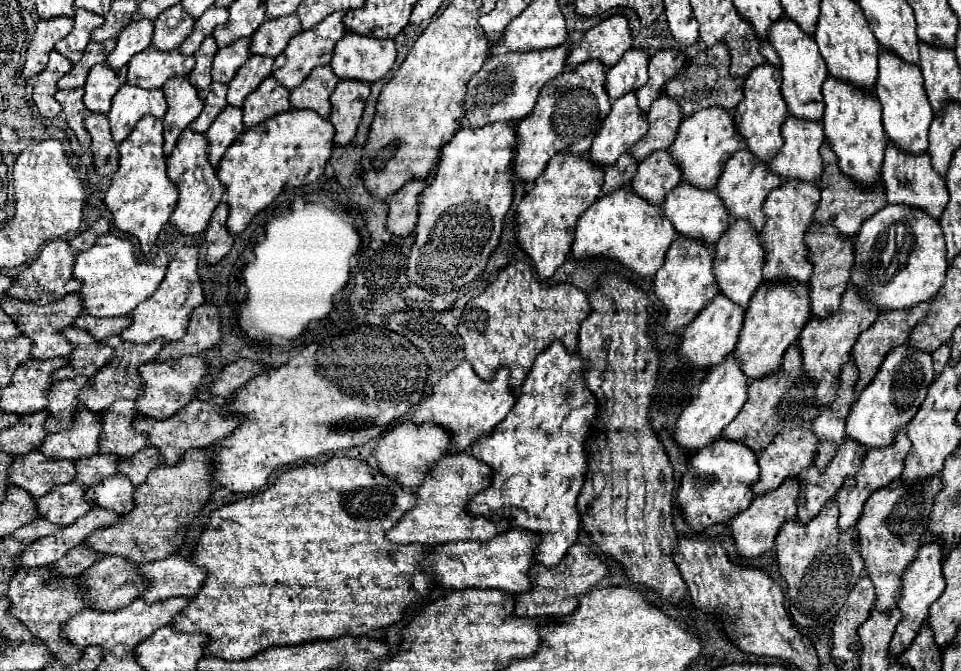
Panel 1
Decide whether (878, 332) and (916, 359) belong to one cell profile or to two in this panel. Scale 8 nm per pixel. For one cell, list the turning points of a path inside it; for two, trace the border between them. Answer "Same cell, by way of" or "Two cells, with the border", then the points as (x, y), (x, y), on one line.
Two cells, with the border (856, 394), (859, 394), (874, 379), (886, 354), (908, 342)

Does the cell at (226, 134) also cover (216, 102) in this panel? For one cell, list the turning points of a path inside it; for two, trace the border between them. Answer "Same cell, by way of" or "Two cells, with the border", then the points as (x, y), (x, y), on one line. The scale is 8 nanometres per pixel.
Two cells, with the border (205, 133), (228, 104)

